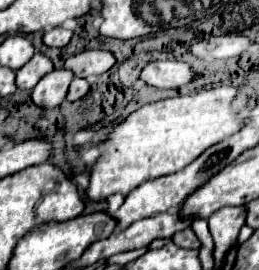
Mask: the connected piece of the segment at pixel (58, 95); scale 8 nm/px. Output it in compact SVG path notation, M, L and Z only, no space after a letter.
M58 68L58 70L52 70L50 74L46 74L32 90L34 104L44 106L44 108L60 106L62 100L66 98L72 78L74 78L72 70L66 70L66 68Z

